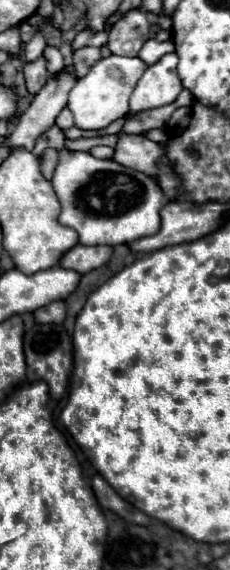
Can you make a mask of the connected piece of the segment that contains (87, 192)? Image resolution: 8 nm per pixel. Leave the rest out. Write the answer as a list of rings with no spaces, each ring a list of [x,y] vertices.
[[[62,150],[52,186],[62,206],[58,222],[74,228],[80,234],[80,244],[130,244],[158,232],[164,194],[160,186],[142,172],[130,170],[114,160],[98,160],[88,152]]]

